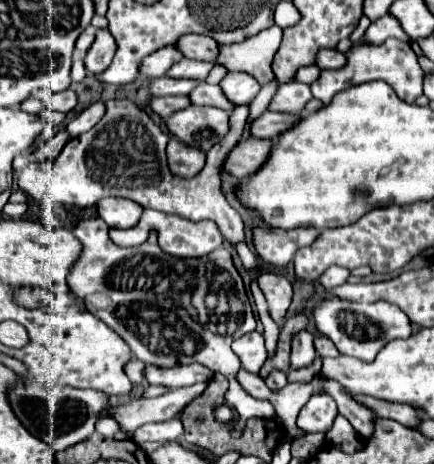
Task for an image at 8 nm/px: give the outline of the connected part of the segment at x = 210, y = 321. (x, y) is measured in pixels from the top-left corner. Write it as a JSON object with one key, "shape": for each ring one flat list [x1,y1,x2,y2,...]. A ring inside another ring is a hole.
{"shape":[[99,217,81,221,73,233,83,249,67,275,71,293,83,299,95,317,117,331,137,359,157,367,201,363,213,373,225,375,229,388,224,402,239,415,239,421,231,425,233,437,239,437,243,423,251,417,275,419,269,401,253,398,237,382,241,365,231,351,231,343,255,329,255,317,240,274,227,265,225,257,214,259,213,269,209,269,207,259,177,259,163,253,155,239,139,247,117,247,109,239,109,227],[215,269,225,275,223,283,217,283]]}

